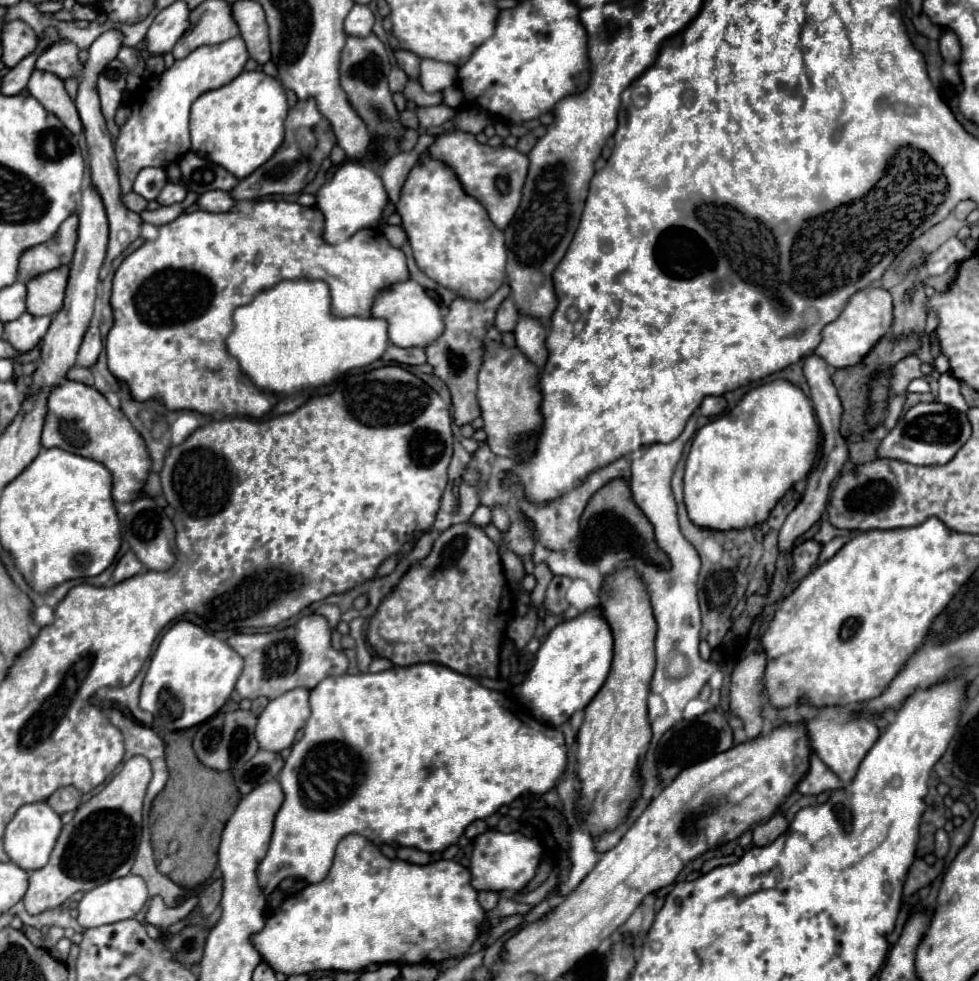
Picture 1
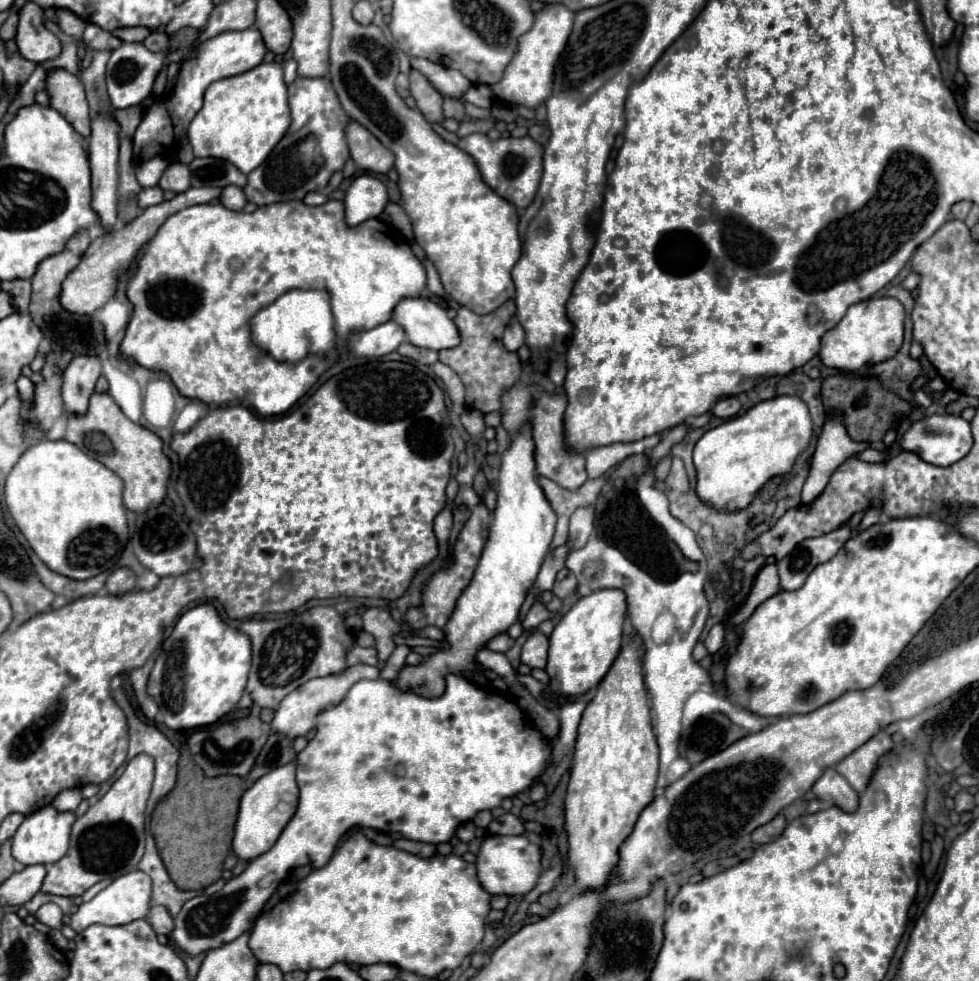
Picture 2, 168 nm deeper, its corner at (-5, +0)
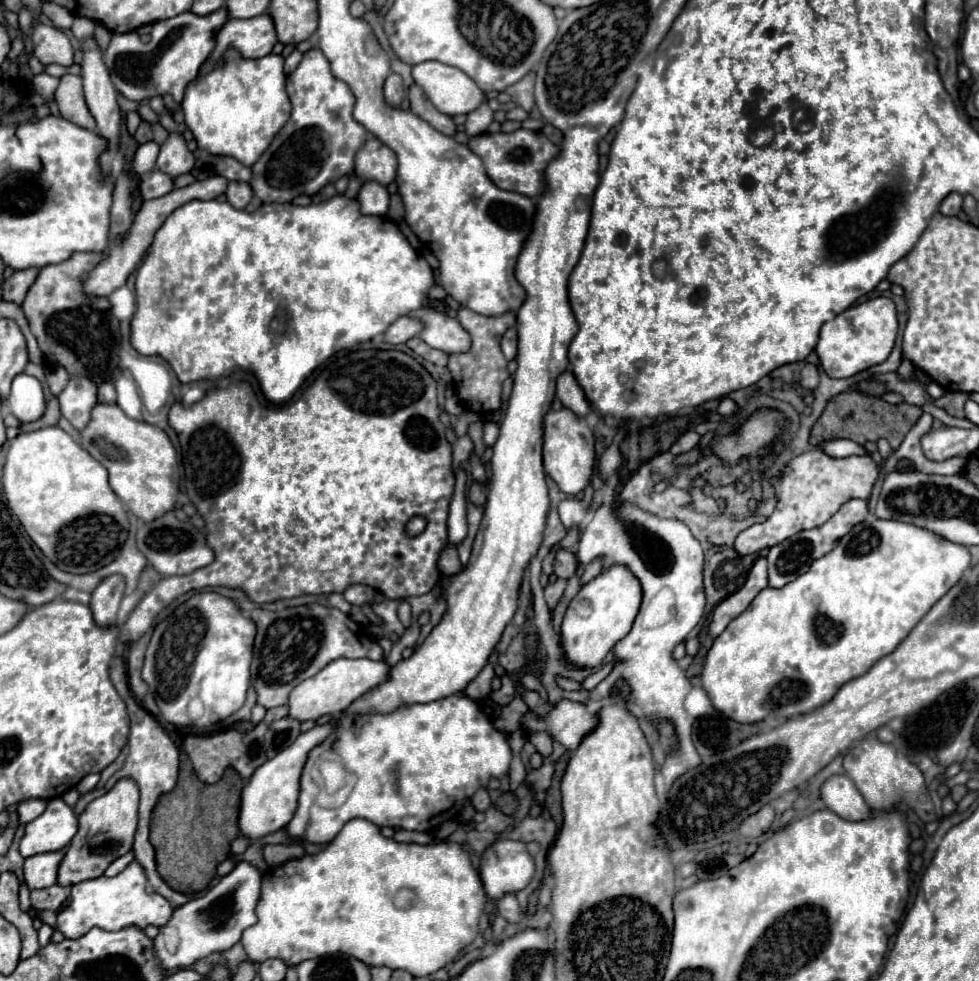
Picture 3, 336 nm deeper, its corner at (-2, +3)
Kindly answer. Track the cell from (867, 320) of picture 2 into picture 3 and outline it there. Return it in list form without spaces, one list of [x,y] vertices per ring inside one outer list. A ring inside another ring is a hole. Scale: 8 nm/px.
[[[877,297],[849,307],[847,311],[839,313],[833,321],[827,321],[821,327],[815,353],[819,355],[819,363],[829,377],[851,377],[859,371],[883,363],[889,357],[897,339],[897,327],[899,323],[895,303],[887,297]]]

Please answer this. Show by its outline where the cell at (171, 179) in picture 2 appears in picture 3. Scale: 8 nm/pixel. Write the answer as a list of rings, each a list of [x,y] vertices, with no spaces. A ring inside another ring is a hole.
[[[171,133],[169,139],[161,145],[161,153],[157,159],[157,169],[167,173],[171,179],[189,173],[193,167],[193,153],[187,149],[185,139],[177,133]]]

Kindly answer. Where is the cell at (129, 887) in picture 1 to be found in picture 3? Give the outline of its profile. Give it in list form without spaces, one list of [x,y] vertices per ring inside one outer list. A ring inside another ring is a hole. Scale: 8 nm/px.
[[[133,861],[125,871],[115,877],[97,877],[81,881],[71,889],[69,905],[57,915],[57,929],[63,931],[67,939],[85,935],[91,927],[101,927],[105,931],[119,931],[129,925],[145,929],[147,925],[163,927],[171,917],[171,905],[165,897],[147,891],[147,877],[143,867]]]

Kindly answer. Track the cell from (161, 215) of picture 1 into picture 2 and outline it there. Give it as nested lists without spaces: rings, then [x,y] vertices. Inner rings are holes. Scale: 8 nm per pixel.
[[[188,188],[186,192],[176,194],[172,200],[166,200],[166,202],[146,208],[144,214],[140,214],[136,220],[128,222],[120,230],[112,230],[112,232],[106,232],[106,234],[94,238],[90,248],[86,250],[82,262],[78,264],[78,268],[74,272],[70,272],[70,276],[64,280],[60,304],[68,312],[74,312],[74,314],[94,314],[96,310],[100,310],[108,300],[114,298],[118,274],[130,268],[130,264],[134,262],[140,248],[154,238],[154,234],[166,222],[168,216],[176,214],[178,210],[188,208],[188,206],[194,206],[194,204],[212,202],[214,198],[220,196],[220,192],[222,192],[222,188]]]

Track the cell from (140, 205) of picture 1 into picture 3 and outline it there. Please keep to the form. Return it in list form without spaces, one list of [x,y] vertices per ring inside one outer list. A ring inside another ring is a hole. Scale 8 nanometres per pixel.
[[[153,169],[147,177],[143,177],[143,181],[139,185],[139,191],[141,191],[141,197],[143,199],[163,197],[165,193],[173,191],[173,179],[171,177],[165,177],[165,173]]]

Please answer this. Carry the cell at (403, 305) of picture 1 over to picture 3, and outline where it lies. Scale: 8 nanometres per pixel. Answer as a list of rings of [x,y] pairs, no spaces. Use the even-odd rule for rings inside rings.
[[[433,307],[415,309],[409,313],[409,317],[423,323],[419,339],[423,339],[429,347],[441,349],[445,353],[463,353],[469,349],[469,333],[461,329],[457,319]]]

